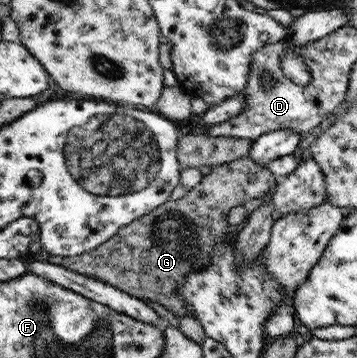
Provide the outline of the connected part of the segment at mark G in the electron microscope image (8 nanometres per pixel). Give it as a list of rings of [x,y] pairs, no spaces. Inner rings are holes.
[[[239,158],[231,162],[210,166],[210,171],[202,175],[199,182],[192,186],[184,196],[177,200],[165,201],[161,206],[151,210],[143,217],[137,218],[135,222],[121,227],[111,238],[103,244],[92,248],[90,251],[82,252],[77,256],[63,257],[61,266],[76,273],[100,280],[110,284],[129,296],[137,297],[139,300],[150,300],[162,304],[173,316],[192,316],[186,304],[180,296],[174,294],[177,285],[182,285],[184,276],[191,271],[196,273],[208,265],[212,248],[215,243],[227,240],[229,232],[234,228],[227,223],[227,214],[231,208],[239,208],[243,201],[251,198],[261,198],[269,187],[278,179],[269,172],[269,169],[255,164],[251,159]]]

